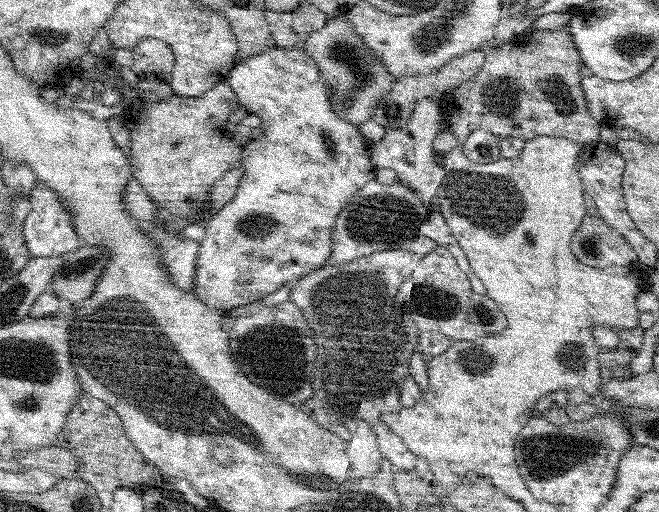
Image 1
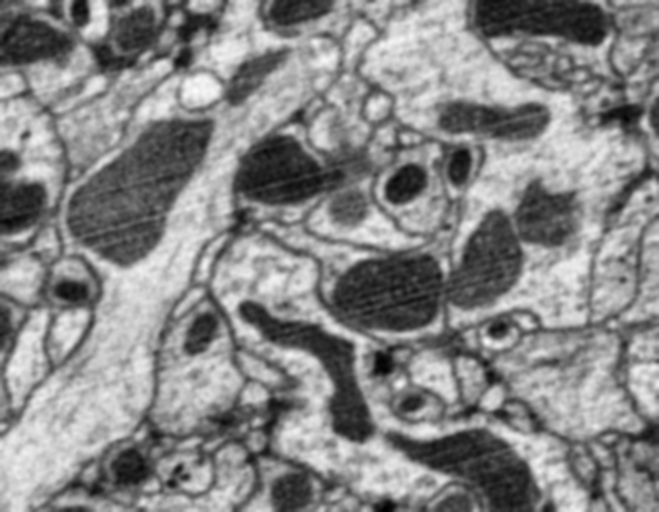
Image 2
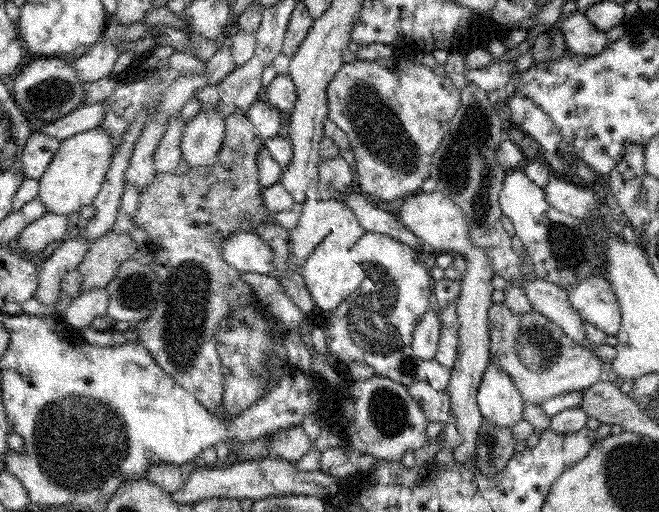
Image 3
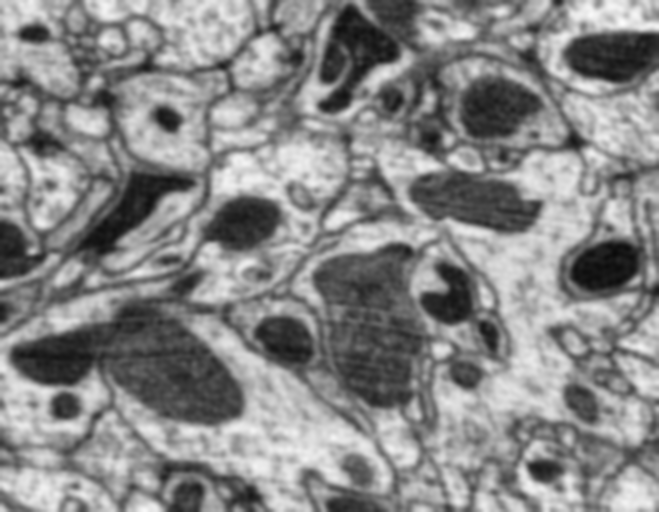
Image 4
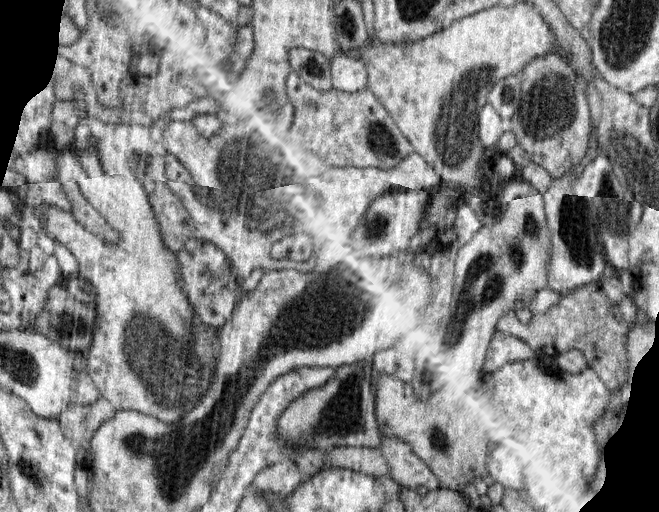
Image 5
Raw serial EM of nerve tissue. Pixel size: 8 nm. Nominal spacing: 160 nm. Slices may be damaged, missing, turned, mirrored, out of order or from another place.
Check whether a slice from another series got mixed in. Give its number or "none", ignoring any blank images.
3

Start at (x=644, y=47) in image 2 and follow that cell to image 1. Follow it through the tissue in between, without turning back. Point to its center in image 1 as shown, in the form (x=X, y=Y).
(x=515, y=222)

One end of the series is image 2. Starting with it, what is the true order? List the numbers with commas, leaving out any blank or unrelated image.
2, 1, 4, 5

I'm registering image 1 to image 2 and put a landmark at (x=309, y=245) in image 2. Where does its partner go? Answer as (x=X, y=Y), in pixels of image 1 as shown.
(x=310, y=272)

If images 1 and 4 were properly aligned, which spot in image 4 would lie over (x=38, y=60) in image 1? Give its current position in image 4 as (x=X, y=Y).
(x=9, y=56)

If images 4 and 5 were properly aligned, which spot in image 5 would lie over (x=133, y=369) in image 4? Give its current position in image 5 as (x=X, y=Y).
(x=168, y=403)

